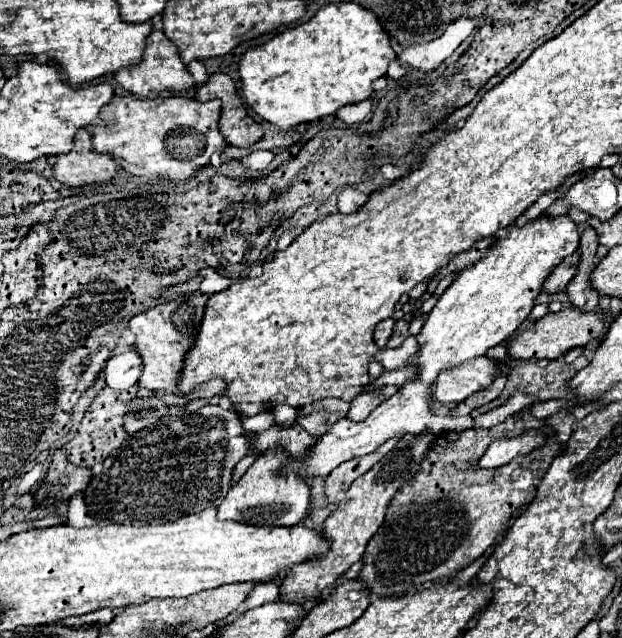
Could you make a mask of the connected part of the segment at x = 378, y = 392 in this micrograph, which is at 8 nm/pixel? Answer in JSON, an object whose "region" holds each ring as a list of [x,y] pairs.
{"region":[[[383,386],[383,388],[373,388],[373,390],[365,390],[359,396],[355,396],[351,400],[351,408],[347,418],[353,422],[361,422],[369,416],[369,412],[379,406],[383,400],[387,400],[389,396],[393,396],[397,392],[395,386]]]}

